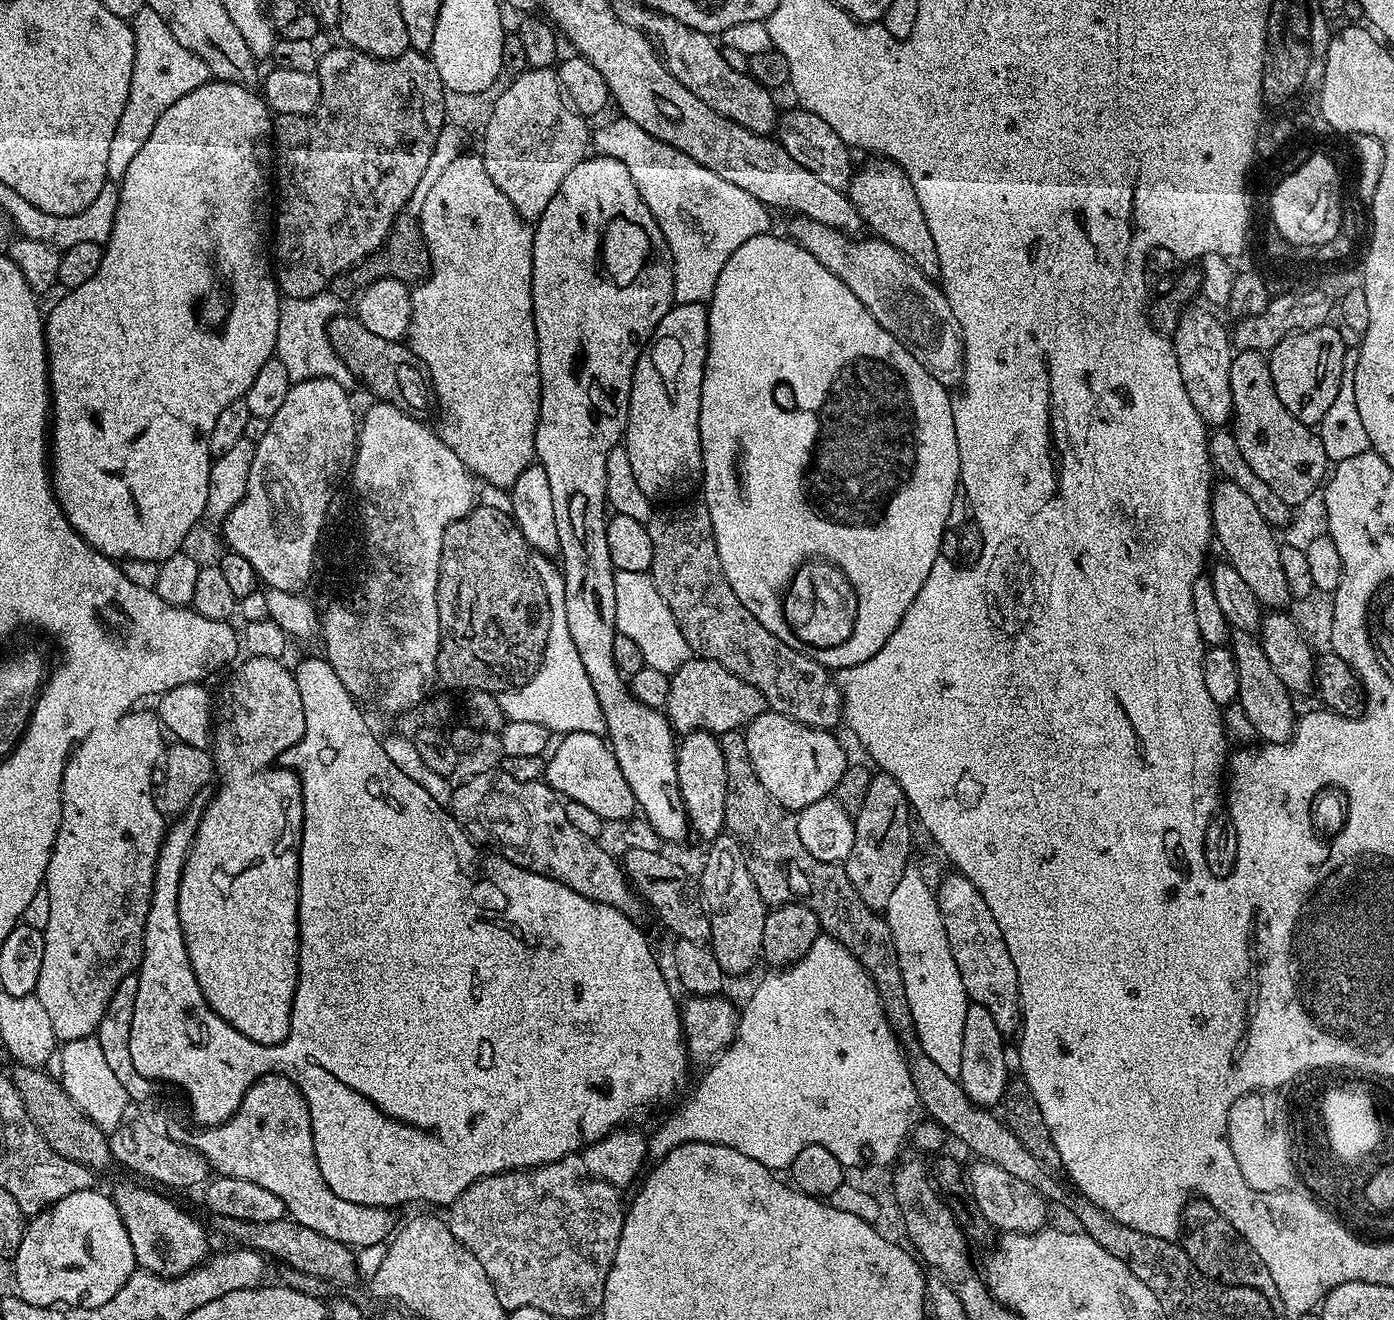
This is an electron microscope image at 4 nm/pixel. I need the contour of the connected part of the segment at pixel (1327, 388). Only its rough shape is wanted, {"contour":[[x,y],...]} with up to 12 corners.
{"contour":[[1339,327],[1293,332],[1267,353],[1274,390],[1319,426],[1344,377]]}

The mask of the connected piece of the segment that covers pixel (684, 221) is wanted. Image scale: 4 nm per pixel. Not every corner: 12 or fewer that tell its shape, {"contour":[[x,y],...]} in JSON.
{"contour":[[609,119],[599,155],[630,170],[672,258],[675,303],[707,305],[769,209]]}

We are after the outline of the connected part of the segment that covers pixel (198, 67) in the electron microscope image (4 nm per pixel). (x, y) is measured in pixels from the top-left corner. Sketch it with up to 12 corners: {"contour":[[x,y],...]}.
{"contour":[[153,8],[131,17],[134,62],[110,138],[123,180],[162,114],[208,83],[206,62]]}

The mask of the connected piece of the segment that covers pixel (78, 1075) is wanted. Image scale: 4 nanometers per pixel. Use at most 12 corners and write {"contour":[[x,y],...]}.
{"contour":[[91,1035],[65,1041],[65,1092],[100,1129],[130,1101]]}

